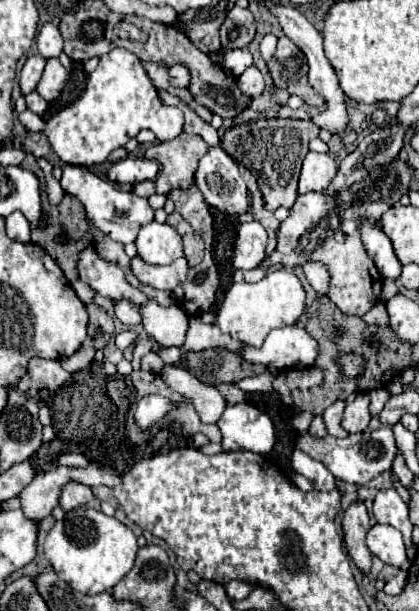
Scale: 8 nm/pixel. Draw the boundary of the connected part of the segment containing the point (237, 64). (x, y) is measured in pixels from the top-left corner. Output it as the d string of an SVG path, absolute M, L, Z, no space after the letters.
M234 48L226 52L224 58L224 68L226 72L230 72L232 76L240 76L248 66L252 66L252 54L248 48Z

